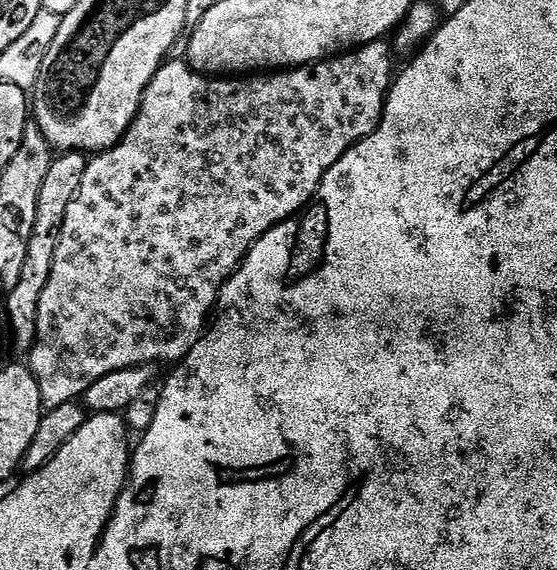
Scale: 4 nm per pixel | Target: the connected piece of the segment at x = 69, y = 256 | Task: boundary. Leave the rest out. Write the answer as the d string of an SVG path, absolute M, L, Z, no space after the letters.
M384 41L366 43L363 47L345 51L343 55L326 59L323 63L280 69L275 73L256 73L251 77L209 77L192 70L184 61L168 61L158 69L127 133L108 151L101 151L89 158L82 185L74 201L70 201L70 209L66 209L66 221L62 221L62 237L58 237L58 249L54 253L54 269L50 269L50 281L46 281L46 289L42 289L42 301L38 305L36 344L26 356L26 366L38 381L40 401L45 408L77 402L84 396L86 389L90 389L98 377L106 377L106 373L127 367L142 367L145 363L172 365L191 353L192 347L204 336L209 326L224 282L243 263L251 247L271 227L299 216L316 196L322 177L326 177L328 170L351 147L380 126L380 118L384 116L384 102L388 100L388 89L394 82L394 51L386 44Z

